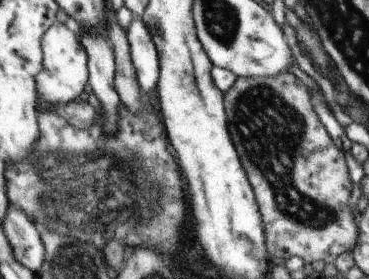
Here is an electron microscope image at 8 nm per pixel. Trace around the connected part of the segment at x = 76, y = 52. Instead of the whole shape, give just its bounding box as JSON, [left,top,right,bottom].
[36,23,89,107]

